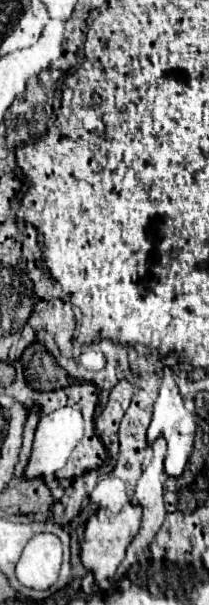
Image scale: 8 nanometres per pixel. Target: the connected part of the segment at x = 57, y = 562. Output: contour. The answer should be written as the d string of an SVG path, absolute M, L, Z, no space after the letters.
M39 533L35 535L19 563L17 563L17 579L29 589L49 589L59 575L61 567L61 541L53 533Z

